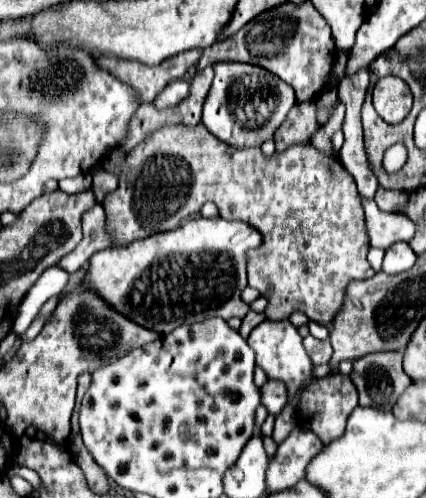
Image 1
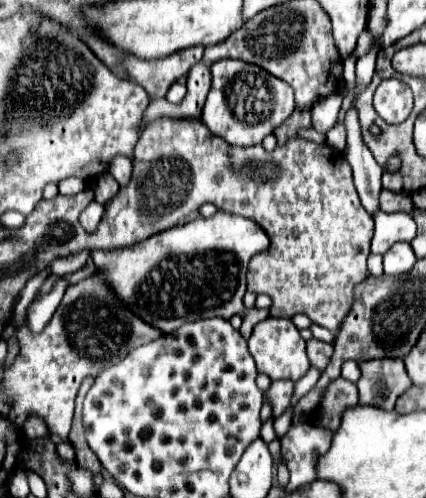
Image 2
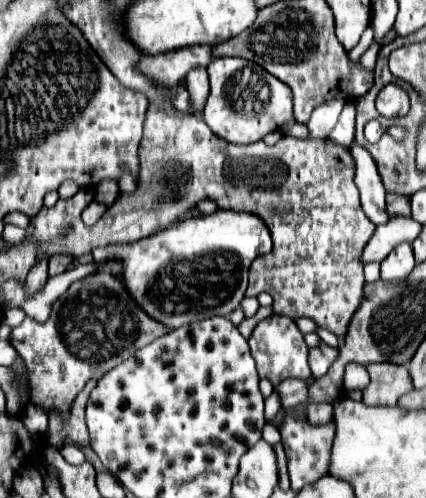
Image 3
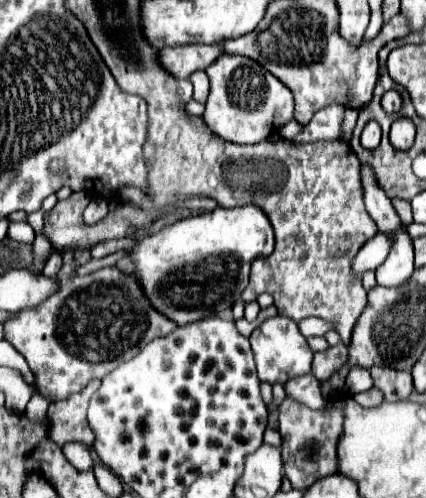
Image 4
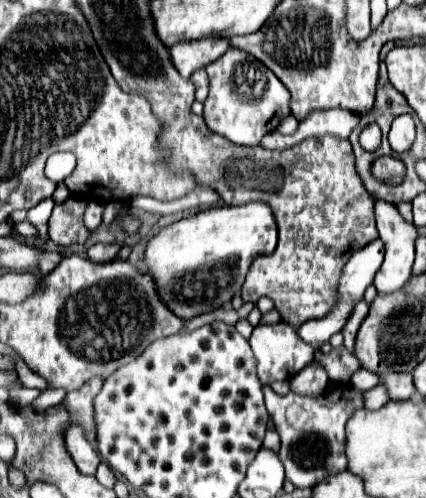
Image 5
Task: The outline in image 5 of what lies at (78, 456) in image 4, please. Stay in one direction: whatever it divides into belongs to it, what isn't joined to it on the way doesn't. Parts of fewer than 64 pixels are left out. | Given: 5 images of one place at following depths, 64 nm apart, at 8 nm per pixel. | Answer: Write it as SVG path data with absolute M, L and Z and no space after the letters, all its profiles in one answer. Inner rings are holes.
M70 426L64 442L66 442L68 454L72 456L76 468L82 474L94 474L96 466L100 464L100 458L96 454L94 446L84 438L84 430L80 426Z

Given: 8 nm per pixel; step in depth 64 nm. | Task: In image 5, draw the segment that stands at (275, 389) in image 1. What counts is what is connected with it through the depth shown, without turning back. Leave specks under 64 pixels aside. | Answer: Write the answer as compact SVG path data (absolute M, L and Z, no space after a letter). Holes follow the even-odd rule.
M312 362L302 372L298 372L296 376L290 378L292 392L296 392L300 396L318 396L324 392L326 384L328 384L328 376L316 362Z

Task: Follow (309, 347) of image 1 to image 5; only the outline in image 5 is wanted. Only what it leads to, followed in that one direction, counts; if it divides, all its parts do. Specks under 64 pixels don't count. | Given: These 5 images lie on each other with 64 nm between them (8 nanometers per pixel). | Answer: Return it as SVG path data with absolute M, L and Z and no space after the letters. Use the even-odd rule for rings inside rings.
M344 346L332 348L330 354L316 352L316 360L324 364L324 370L328 372L328 378L332 382L348 382L350 376L360 368L360 362L354 354L350 354Z

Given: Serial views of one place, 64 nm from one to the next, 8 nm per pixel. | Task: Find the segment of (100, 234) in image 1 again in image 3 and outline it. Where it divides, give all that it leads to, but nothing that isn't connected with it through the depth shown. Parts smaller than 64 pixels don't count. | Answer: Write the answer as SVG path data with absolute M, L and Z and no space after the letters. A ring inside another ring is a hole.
M92 202L92 204L82 212L82 220L84 220L84 224L92 226L92 224L96 224L96 222L100 220L100 216L102 216L104 212L106 212L106 206L104 206L104 204Z

